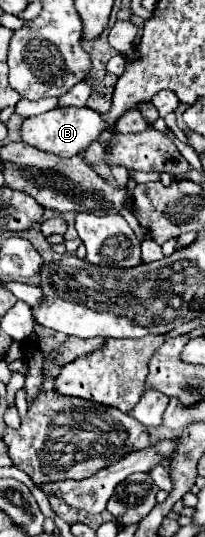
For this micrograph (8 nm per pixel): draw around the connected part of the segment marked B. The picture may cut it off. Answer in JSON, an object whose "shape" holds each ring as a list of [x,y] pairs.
{"shape":[[[69,106],[69,108],[55,108],[45,114],[25,118],[25,122],[21,124],[21,138],[25,144],[35,146],[43,152],[71,158],[75,154],[81,154],[105,128],[107,128],[105,120],[95,110],[91,110],[87,106],[85,108]]]}

